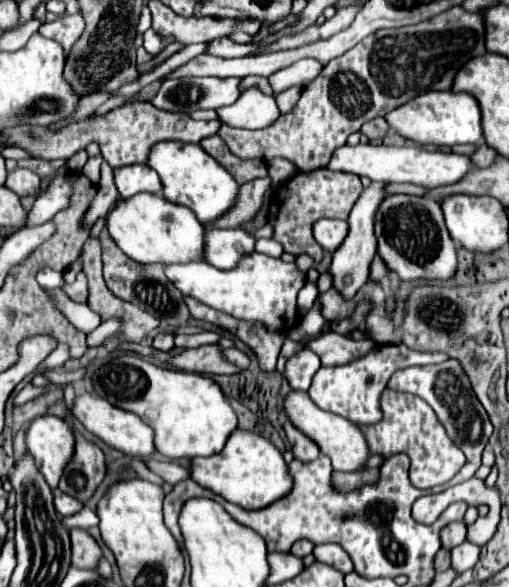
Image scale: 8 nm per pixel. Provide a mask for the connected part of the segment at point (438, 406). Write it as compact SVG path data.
M447 359L445 363L439 363L439 365L405 367L405 369L395 371L395 375L389 379L387 387L393 391L405 391L405 393L413 393L413 395L421 397L435 411L437 419L441 419L441 425L445 427L451 441L457 441L457 447L465 453L467 463L453 477L453 481L449 481L449 485L457 485L461 481L471 479L475 475L475 471L481 467L481 453L491 437L493 425L487 417L487 411L483 409L479 399L473 395L471 383L469 383L461 363L457 359Z

